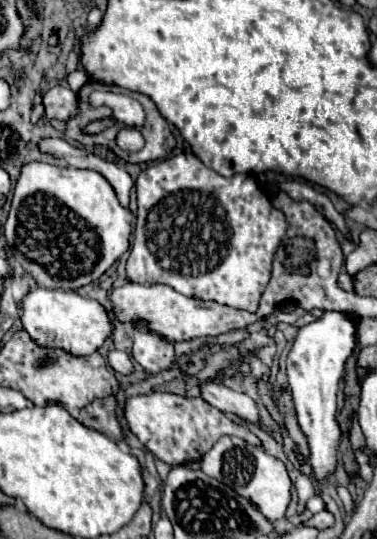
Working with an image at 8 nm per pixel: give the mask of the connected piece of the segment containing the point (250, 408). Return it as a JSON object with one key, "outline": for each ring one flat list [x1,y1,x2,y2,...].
{"outline":[[203,383,201,385,203,389,203,399,207,403,211,403,213,407,217,407,219,411,227,411,227,413,233,413,249,423,259,423,261,421,261,415,259,415,259,409,255,405,255,401,245,395,245,393,239,393,239,391,233,391,221,383]]}

